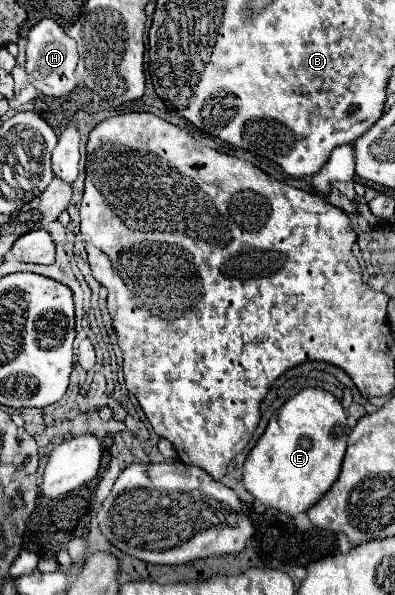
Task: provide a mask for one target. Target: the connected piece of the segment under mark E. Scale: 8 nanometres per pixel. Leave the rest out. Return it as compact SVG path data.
M303 389L272 418L243 465L245 489L265 507L287 515L305 513L337 481L347 447L347 413L323 389Z

